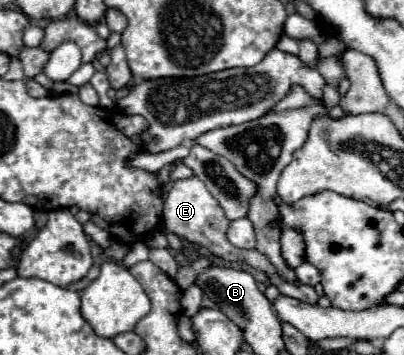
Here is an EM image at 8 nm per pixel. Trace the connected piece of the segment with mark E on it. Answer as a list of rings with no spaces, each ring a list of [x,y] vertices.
[[[196,175],[188,177],[188,179],[178,179],[178,181],[172,183],[172,187],[170,187],[170,191],[168,191],[168,197],[166,197],[166,201],[164,201],[164,215],[162,215],[162,217],[164,217],[166,229],[172,231],[172,233],[176,233],[178,237],[184,237],[184,239],[188,239],[188,241],[192,241],[192,243],[198,243],[198,245],[210,249],[212,255],[222,257],[224,261],[230,261],[230,263],[234,263],[234,261],[246,261],[250,267],[254,267],[254,269],[266,273],[266,277],[270,279],[270,283],[276,285],[282,295],[300,299],[300,301],[304,301],[304,303],[316,303],[318,295],[316,295],[316,291],[314,291],[310,285],[286,281],[286,279],[276,271],[276,267],[270,263],[270,259],[268,259],[266,255],[262,255],[262,253],[256,251],[256,249],[250,249],[250,251],[238,249],[238,247],[234,247],[234,245],[228,241],[226,229],[228,229],[228,223],[230,223],[230,221],[226,219],[222,207],[218,207],[218,201],[208,193],[206,185],[204,185]]]

